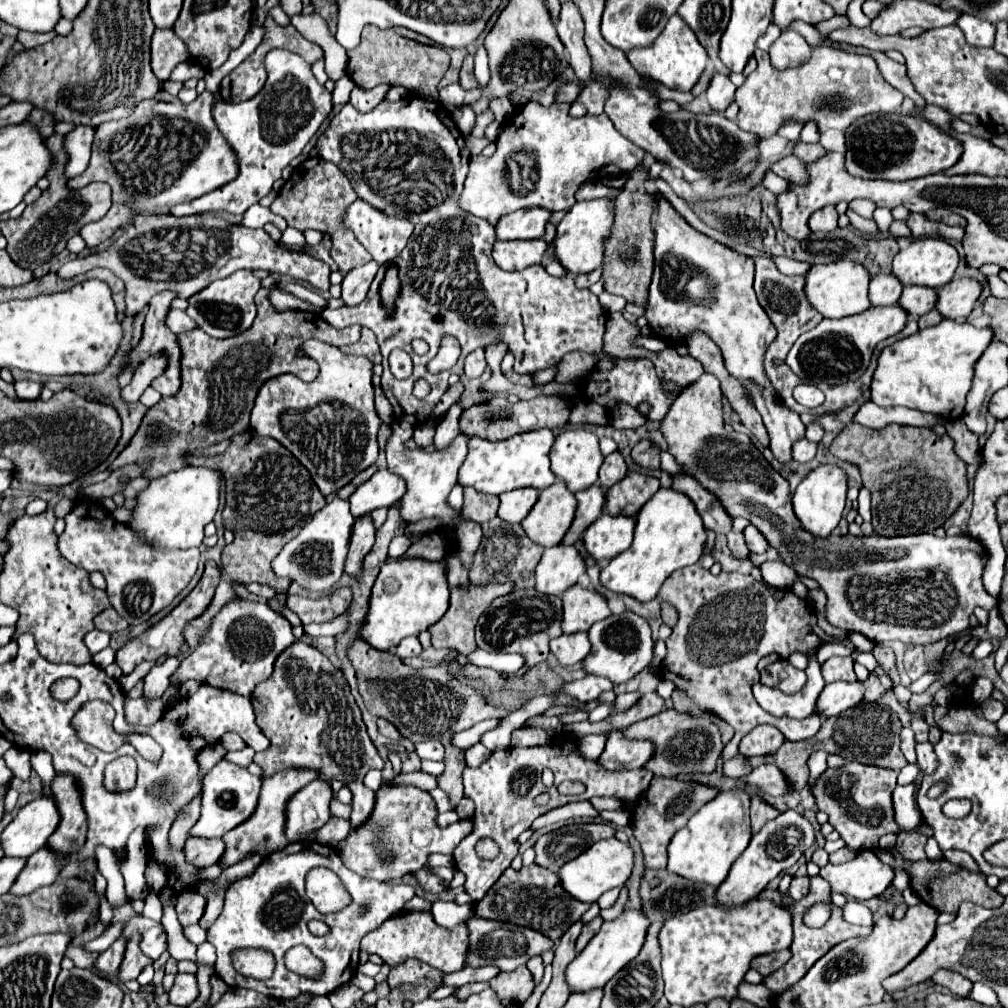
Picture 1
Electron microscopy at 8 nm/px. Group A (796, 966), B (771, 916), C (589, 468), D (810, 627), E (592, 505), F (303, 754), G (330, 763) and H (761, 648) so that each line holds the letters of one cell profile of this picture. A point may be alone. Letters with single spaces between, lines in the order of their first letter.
A
B
C
D H
E
F G

